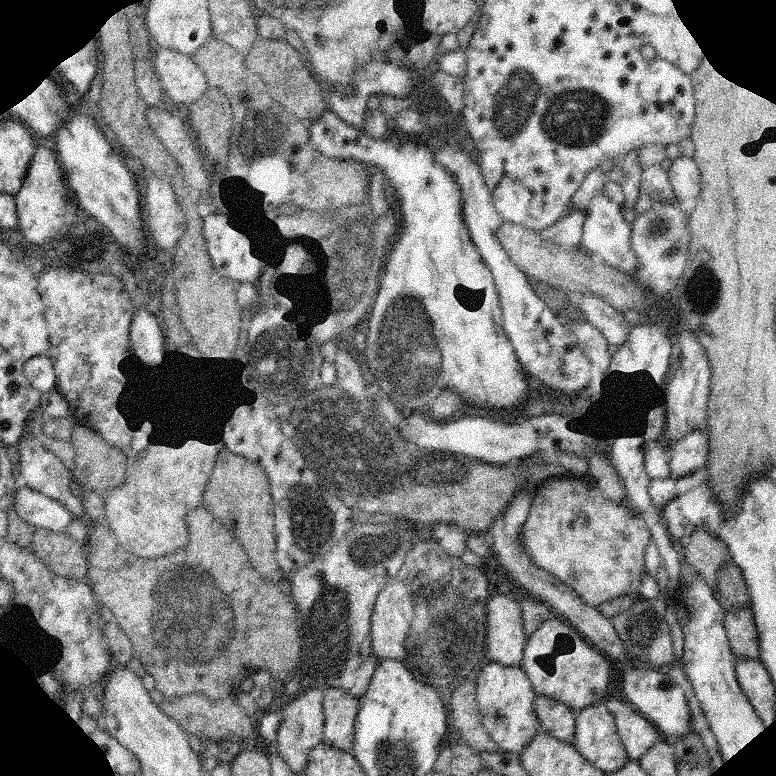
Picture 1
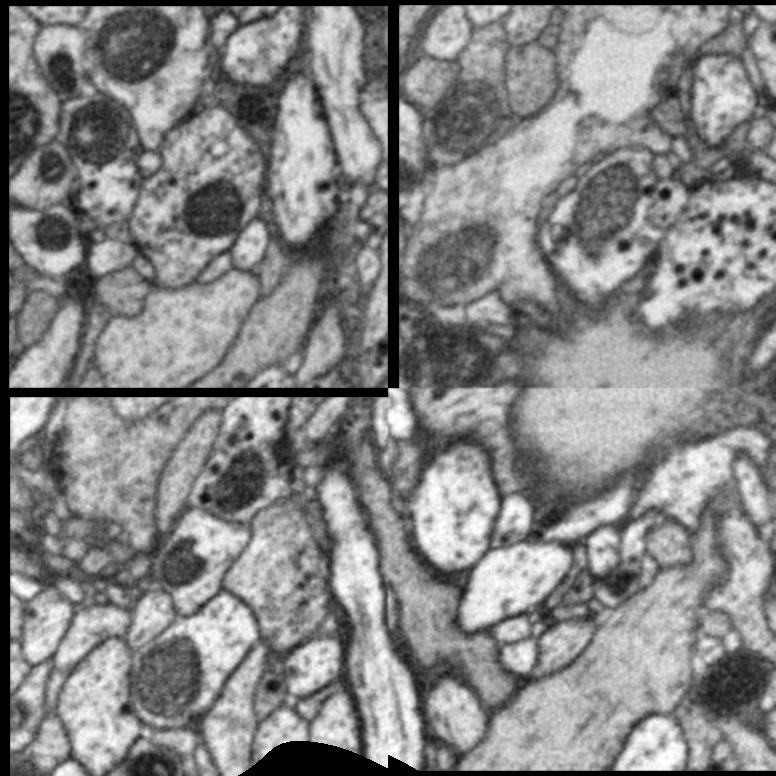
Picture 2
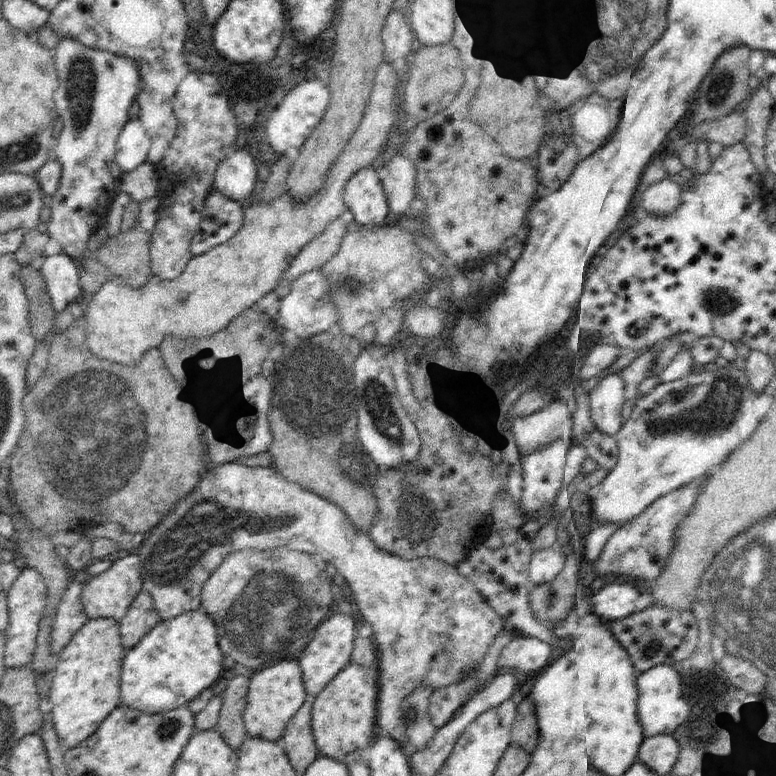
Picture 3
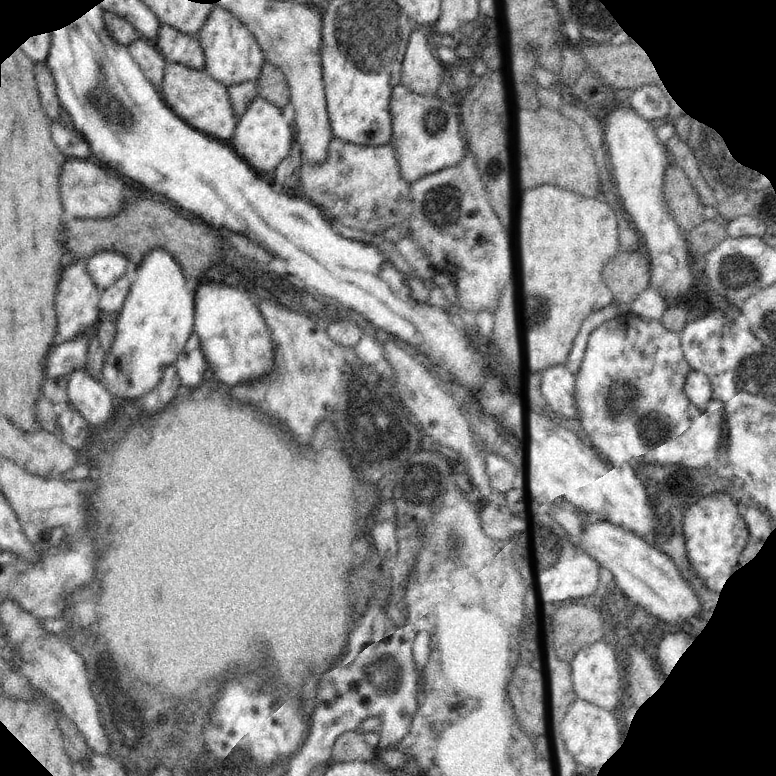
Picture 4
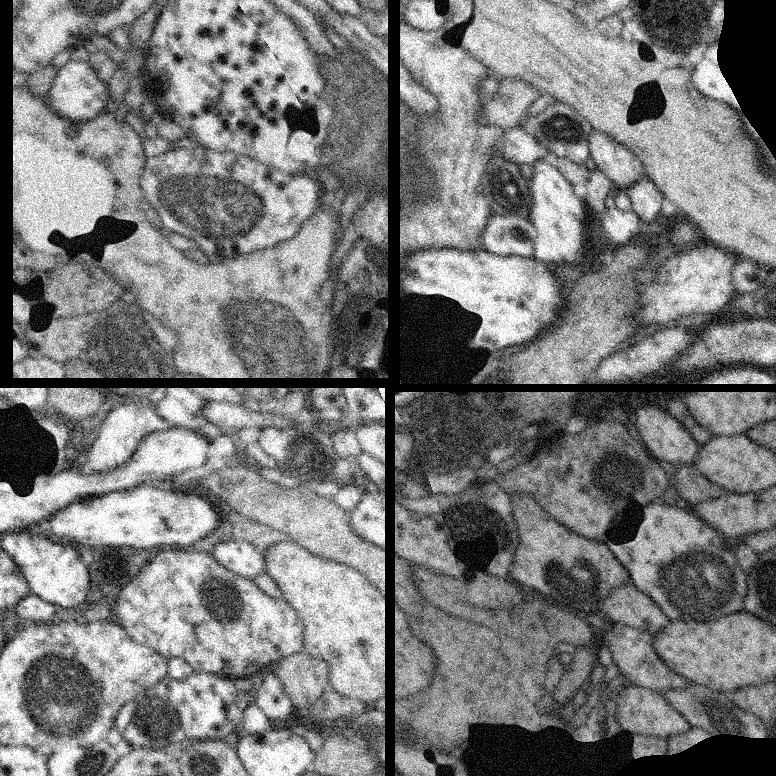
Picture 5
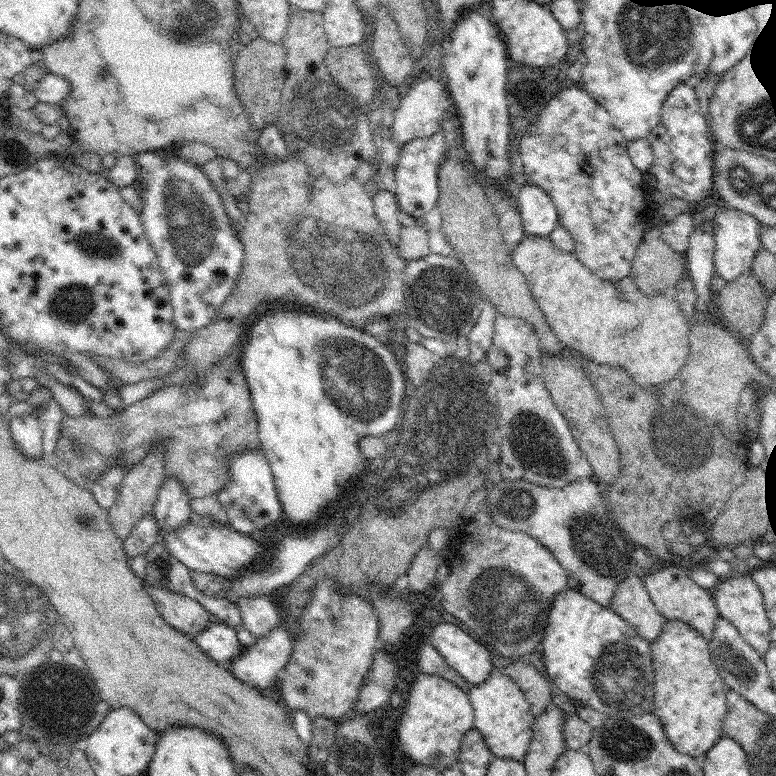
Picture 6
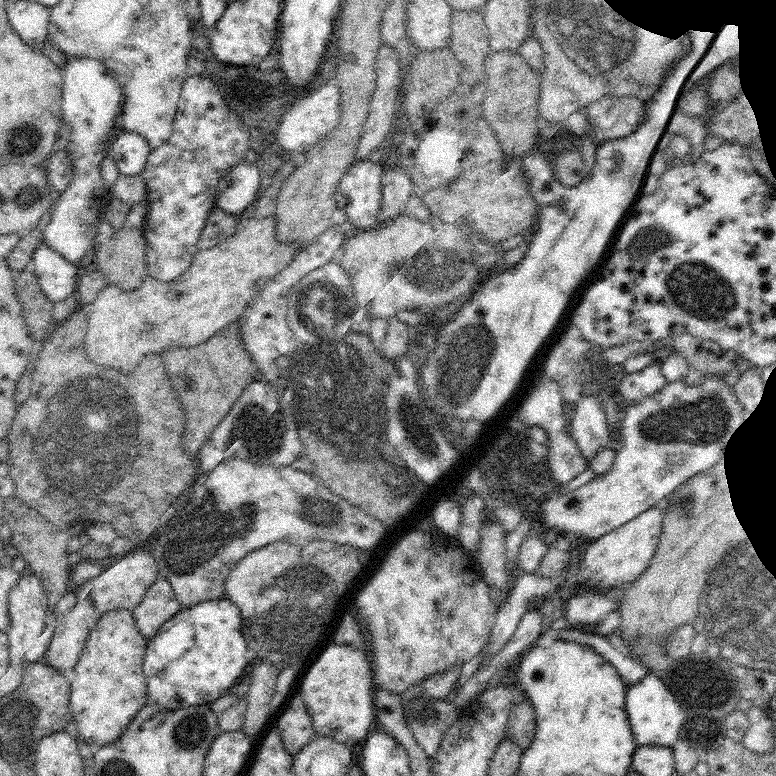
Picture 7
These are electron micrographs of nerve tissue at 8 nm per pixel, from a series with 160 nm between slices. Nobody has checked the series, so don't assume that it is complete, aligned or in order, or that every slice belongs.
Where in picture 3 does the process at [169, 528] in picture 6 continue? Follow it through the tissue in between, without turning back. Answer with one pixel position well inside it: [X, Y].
[609, 409]

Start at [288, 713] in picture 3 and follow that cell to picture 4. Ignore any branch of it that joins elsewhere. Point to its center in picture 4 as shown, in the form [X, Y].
[232, 57]

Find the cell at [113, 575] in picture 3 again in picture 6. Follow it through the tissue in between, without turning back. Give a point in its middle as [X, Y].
[673, 594]

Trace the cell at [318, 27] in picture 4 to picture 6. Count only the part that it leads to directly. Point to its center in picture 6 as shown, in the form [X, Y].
[547, 743]

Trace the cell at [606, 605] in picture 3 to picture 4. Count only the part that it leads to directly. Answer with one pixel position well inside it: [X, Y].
[105, 268]

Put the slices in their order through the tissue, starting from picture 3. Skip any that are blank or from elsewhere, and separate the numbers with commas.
3, 7, 1, 6, 5, 2, 4

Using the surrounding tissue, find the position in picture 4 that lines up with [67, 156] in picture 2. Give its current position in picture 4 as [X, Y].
[772, 341]

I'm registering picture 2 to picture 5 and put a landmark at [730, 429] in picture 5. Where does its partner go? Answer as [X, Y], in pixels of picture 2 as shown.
[319, 730]

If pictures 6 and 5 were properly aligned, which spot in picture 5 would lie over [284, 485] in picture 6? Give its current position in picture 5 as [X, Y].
[482, 262]

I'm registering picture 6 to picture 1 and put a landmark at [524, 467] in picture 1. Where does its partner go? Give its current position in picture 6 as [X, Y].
[335, 536]

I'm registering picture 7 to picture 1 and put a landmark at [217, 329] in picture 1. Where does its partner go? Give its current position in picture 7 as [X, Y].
[296, 243]

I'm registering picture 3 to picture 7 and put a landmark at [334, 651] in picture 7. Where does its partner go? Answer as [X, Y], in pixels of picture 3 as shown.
[341, 679]

